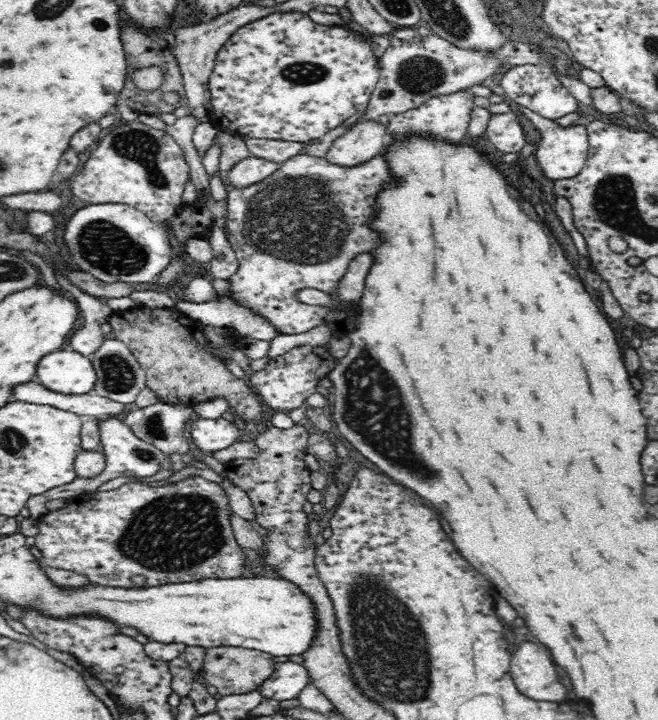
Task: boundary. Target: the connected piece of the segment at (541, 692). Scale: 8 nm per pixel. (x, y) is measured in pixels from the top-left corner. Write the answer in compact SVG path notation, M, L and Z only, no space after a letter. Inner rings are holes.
M522 642L512 654L509 679L535 701L561 702L568 690L560 684L556 664L544 644Z

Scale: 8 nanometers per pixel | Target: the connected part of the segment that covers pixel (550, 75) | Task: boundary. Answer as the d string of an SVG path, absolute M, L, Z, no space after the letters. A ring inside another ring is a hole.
M520 65L510 68L502 75L501 81L497 81L503 88L504 94L510 98L515 104L526 106L532 112L556 121L557 118L562 118L565 114L580 111L580 104L576 97L568 91L558 80L554 69L543 65Z

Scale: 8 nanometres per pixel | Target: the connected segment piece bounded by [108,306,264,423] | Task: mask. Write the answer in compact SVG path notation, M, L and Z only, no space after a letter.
M135 306L132 309L112 312L109 318L109 338L118 339L132 351L146 373L146 386L166 403L189 407L222 397L236 410L242 423L262 421L262 401L246 379L232 374L225 362L214 353L206 340L203 326L181 314L175 307L148 308Z

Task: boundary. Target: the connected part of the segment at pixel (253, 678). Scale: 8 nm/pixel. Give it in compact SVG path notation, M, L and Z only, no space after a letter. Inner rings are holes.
M224 646L206 650L201 670L208 685L216 687L221 695L229 696L259 690L262 682L266 682L271 677L275 664L272 655L260 650Z

